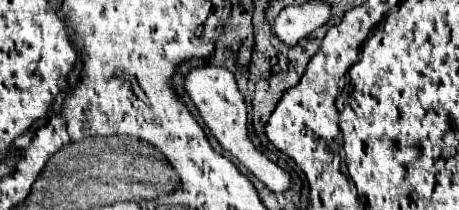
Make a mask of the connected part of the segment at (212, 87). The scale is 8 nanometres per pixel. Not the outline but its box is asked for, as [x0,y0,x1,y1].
[185,66,291,194]

